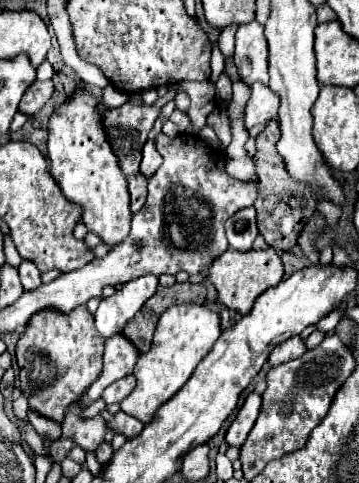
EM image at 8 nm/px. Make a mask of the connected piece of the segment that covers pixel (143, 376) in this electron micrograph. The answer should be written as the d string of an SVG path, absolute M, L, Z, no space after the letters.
M175 304L169 306L159 322L153 336L151 350L141 354L135 364L135 390L121 402L121 410L139 418L141 422L149 422L155 410L167 402L177 390L191 378L197 364L207 356L217 338L221 336L221 318L215 310L203 304Z

